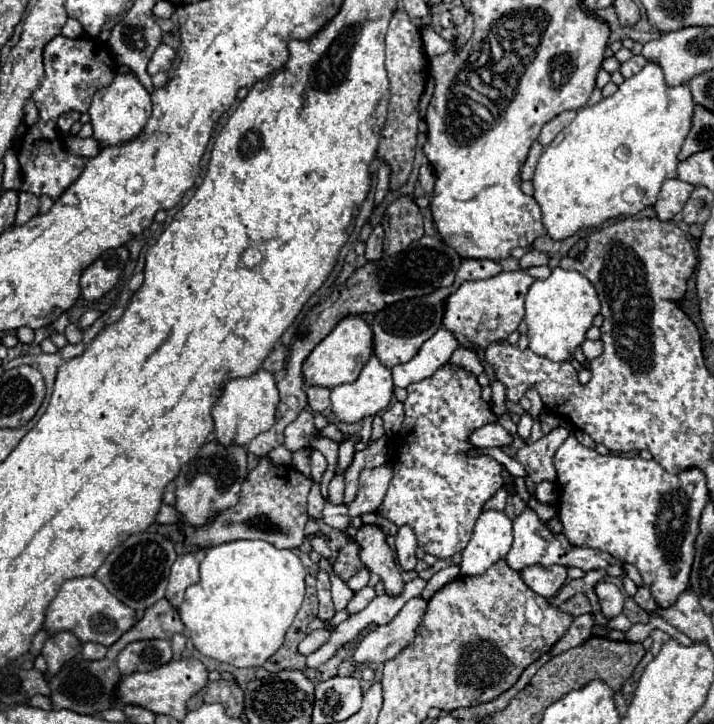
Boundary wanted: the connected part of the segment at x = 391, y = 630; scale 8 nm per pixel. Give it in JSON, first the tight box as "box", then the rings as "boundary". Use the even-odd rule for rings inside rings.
{"box":[338,597,426,677],"boundary":[[[422,597],[410,599],[410,601],[402,607],[402,611],[400,611],[386,627],[376,627],[374,631],[370,631],[370,633],[360,641],[360,645],[354,649],[354,653],[340,663],[340,667],[338,667],[338,677],[348,677],[348,675],[352,675],[354,669],[356,669],[358,665],[364,665],[366,661],[368,661],[368,663],[384,663],[384,661],[394,659],[402,649],[406,649],[406,647],[414,641],[416,629],[418,629],[420,621],[422,621],[424,611],[426,611],[426,601],[424,601]]]}

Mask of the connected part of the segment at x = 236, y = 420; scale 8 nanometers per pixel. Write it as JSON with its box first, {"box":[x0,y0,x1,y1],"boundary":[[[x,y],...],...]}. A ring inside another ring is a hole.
{"box":[212,369,278,445],"boundary":[[[258,369],[250,377],[238,377],[230,379],[216,405],[212,407],[214,417],[214,439],[222,445],[248,445],[256,435],[268,431],[274,425],[276,407],[278,407],[278,389],[274,373],[266,369]]]}

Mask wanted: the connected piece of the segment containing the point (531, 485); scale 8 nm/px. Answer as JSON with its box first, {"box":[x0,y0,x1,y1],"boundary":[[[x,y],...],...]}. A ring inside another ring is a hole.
{"box":[516,427,570,493],"boundary":[[[556,427],[554,431],[544,435],[540,441],[536,441],[532,445],[524,445],[522,449],[518,449],[516,459],[526,469],[524,481],[526,481],[530,493],[534,493],[536,485],[542,481],[556,481],[556,469],[554,469],[552,457],[556,453],[558,445],[562,445],[568,435],[570,435],[570,429]]]}

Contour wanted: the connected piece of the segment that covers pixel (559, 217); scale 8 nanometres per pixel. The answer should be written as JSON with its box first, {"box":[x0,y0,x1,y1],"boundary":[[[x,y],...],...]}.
{"box":[532,61,694,241],"boundary":[[[648,61],[640,73],[624,79],[614,95],[604,97],[592,107],[580,109],[576,119],[544,149],[532,179],[534,199],[542,207],[542,221],[548,237],[560,241],[572,237],[584,227],[602,225],[606,219],[618,215],[636,215],[646,205],[654,205],[662,183],[676,177],[678,153],[688,135],[688,129],[692,127],[692,113],[694,99],[688,83],[680,83],[676,87],[666,85],[664,73],[654,61]]]}

